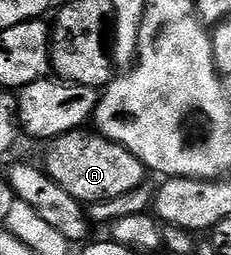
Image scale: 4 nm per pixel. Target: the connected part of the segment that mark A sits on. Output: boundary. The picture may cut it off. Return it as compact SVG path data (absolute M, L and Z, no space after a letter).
M78 130L56 136L44 148L45 172L52 180L59 182L59 186L63 186L63 190L67 190L71 198L86 206L119 198L119 194L128 194L147 180L145 164L139 162L139 158L135 158L131 150L111 142L93 130Z

